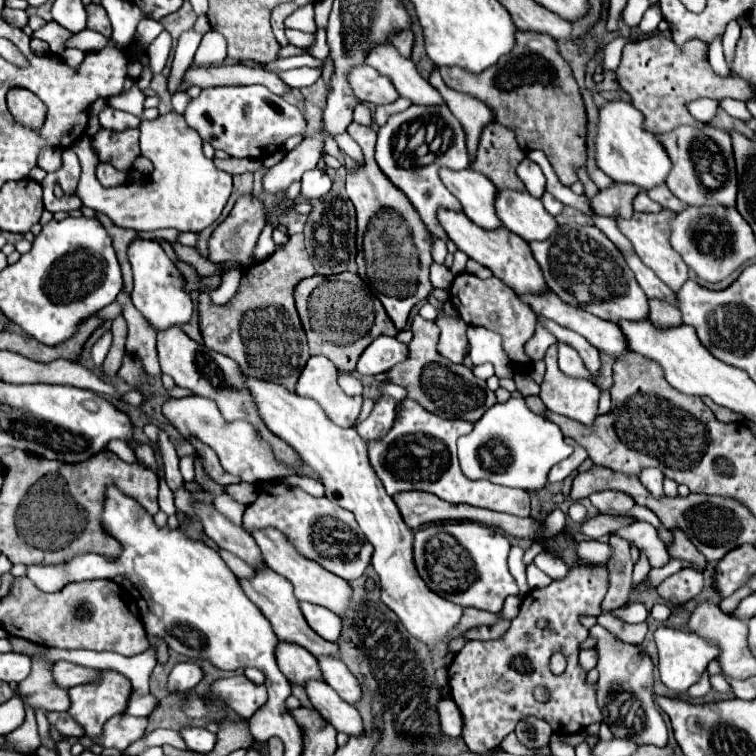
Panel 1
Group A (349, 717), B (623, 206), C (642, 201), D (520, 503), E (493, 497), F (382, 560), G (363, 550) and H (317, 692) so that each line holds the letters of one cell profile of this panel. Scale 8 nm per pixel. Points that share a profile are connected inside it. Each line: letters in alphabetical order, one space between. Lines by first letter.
A H
B
C
D E
F
G

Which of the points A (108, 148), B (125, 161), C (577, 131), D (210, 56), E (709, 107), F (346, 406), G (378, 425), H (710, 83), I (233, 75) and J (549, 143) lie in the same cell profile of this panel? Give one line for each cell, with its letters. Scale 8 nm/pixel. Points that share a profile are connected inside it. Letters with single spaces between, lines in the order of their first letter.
A B
C J
D
E
F
G
H
I

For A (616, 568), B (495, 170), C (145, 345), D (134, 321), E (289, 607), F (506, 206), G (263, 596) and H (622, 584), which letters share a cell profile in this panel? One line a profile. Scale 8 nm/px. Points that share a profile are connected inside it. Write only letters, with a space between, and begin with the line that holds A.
A H
B
C D
E G
F

